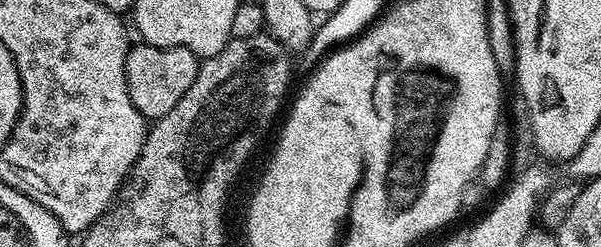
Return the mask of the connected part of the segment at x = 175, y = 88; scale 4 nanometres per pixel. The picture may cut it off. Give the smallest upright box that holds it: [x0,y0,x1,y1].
[126,41,200,121]

